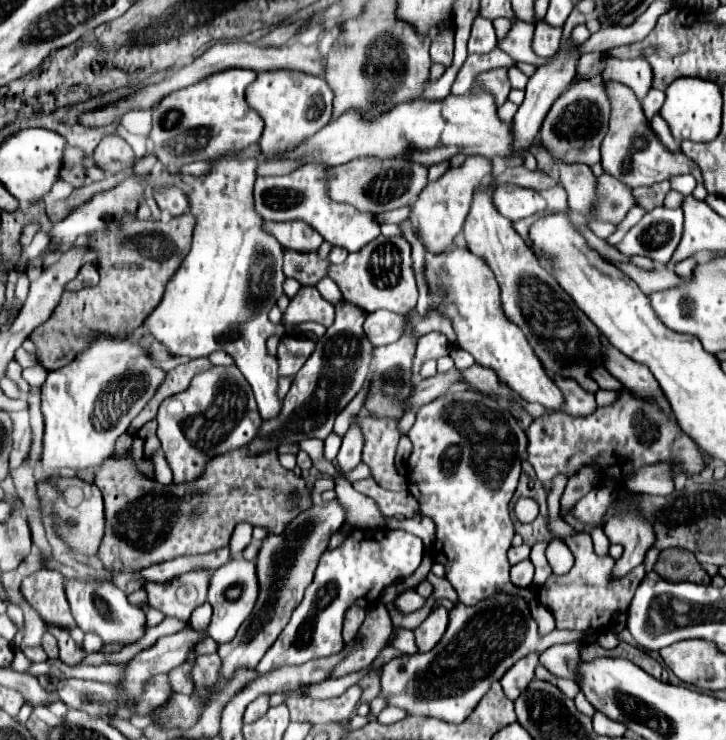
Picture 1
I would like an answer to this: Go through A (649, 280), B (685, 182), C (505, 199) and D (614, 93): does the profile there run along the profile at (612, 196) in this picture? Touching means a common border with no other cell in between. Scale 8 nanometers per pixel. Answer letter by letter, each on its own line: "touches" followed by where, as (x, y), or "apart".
A: apart
B: apart
C: apart
D: touches (619, 180)

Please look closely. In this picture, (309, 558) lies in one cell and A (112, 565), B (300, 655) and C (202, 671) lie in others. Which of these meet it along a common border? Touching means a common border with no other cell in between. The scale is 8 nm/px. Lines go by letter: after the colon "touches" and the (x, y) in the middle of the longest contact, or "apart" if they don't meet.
A: touches (292, 519)
B: touches (294, 609)
C: touches (219, 666)

